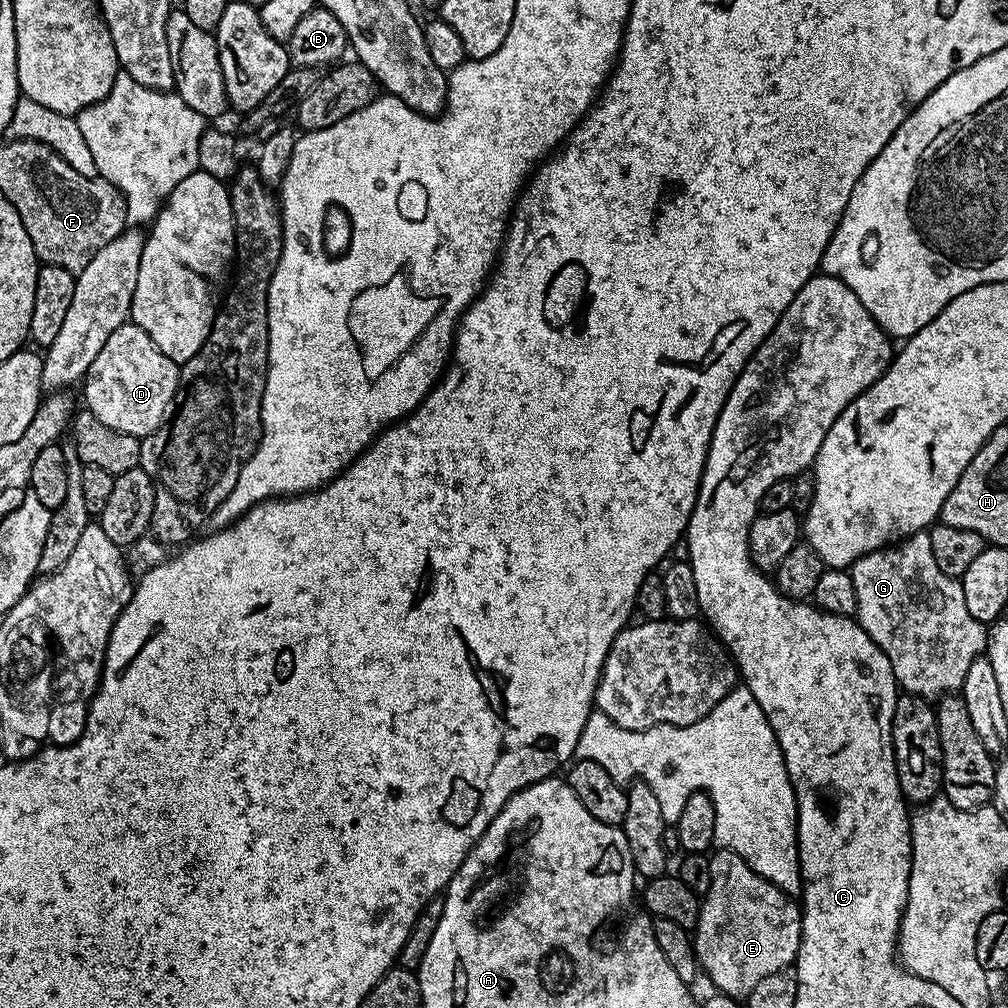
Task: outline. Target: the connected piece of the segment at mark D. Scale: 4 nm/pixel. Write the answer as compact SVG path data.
M125 322L106 338L106 346L102 346L90 366L86 384L92 387L92 396L96 399L86 404L87 411L102 418L106 426L114 426L114 430L143 438L152 435L166 419L180 386L180 369L150 342L146 330Z

